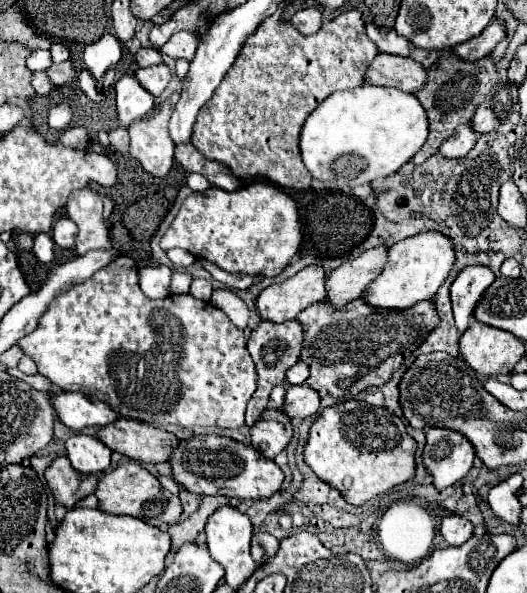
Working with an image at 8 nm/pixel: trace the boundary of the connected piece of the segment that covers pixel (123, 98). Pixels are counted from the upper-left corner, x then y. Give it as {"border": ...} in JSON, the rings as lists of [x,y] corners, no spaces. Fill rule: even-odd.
{"border":[[[125,75],[115,83],[117,93],[117,117],[121,127],[129,127],[135,119],[149,113],[155,105],[155,97],[137,81],[135,75]]]}

